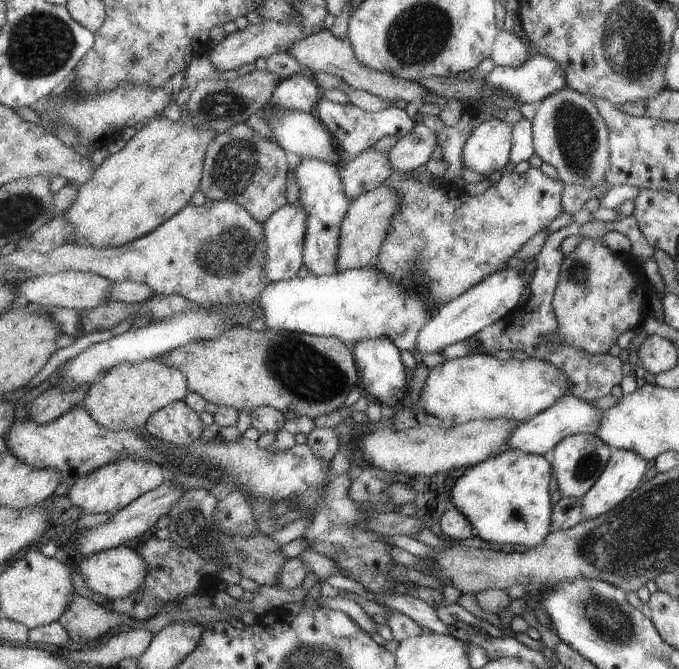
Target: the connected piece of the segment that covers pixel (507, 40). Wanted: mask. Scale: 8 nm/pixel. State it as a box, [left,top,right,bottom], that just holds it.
[490,29,528,68]

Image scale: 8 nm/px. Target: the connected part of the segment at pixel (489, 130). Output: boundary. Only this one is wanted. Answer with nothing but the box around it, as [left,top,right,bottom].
[462,119,511,178]

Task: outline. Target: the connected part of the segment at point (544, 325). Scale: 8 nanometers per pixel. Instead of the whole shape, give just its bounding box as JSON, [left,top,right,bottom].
[467,220,622,401]

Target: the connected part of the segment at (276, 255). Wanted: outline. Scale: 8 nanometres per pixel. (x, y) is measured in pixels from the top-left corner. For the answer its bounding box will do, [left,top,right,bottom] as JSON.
[265,202,306,282]

